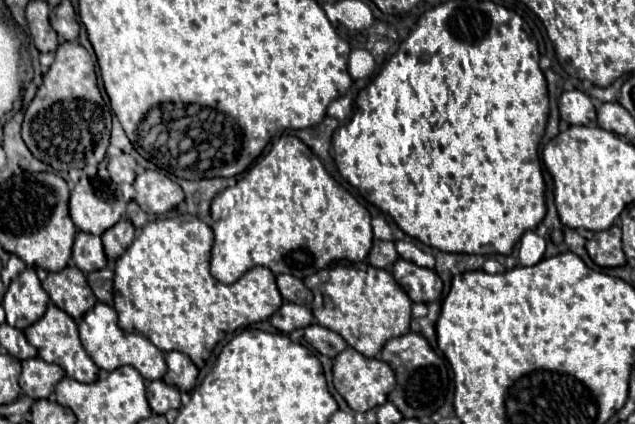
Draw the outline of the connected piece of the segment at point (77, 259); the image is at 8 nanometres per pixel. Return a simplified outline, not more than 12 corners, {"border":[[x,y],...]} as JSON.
{"border":[[78,232],[72,262],[84,272],[106,266],[100,236]]}

